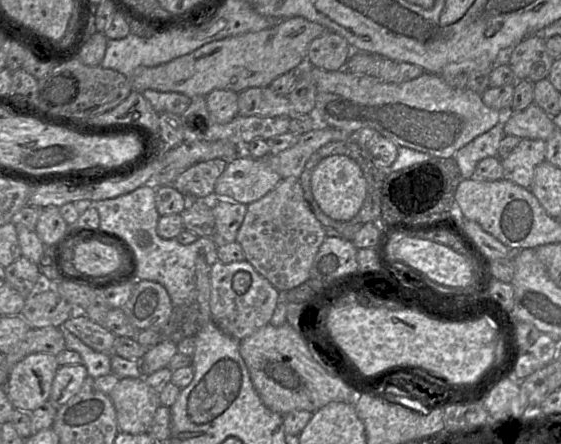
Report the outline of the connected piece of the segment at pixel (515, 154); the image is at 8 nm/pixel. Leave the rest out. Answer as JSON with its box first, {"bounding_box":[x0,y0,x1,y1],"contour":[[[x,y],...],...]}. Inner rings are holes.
{"bounding_box":[501,139,545,188],"contour":[[[521,139],[509,155],[501,159],[503,179],[529,188],[536,166],[545,161],[545,151],[545,140]]]}

